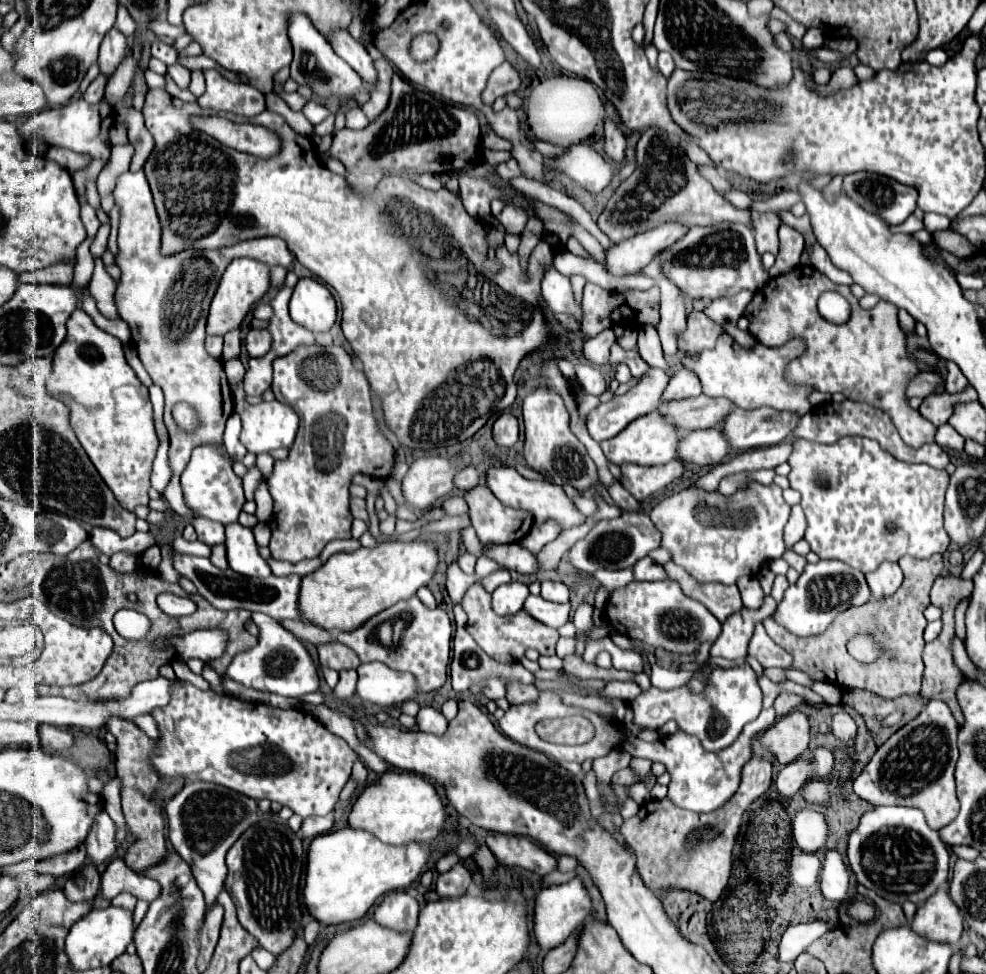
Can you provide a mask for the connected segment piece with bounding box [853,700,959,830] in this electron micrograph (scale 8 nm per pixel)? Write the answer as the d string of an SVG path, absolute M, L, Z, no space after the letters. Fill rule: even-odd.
M931 700L925 710L899 728L883 746L877 748L865 770L853 780L853 790L859 798L873 806L899 804L919 808L927 824L933 830L947 826L959 812L959 800L955 794L955 762L959 726L951 716L951 710L941 700Z

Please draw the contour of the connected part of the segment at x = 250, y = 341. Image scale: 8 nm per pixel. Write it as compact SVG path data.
M253 328L247 336L247 352L249 356L263 356L271 348L271 332Z

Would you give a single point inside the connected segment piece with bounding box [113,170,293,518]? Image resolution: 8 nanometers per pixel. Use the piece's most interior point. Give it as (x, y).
(165, 301)

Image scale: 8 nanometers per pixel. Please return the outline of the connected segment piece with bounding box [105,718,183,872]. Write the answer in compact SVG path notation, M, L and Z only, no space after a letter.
M113 718L107 722L105 728L117 738L115 772L117 772L117 778L121 780L121 806L127 820L127 828L135 836L133 846L129 846L125 854L125 862L131 870L143 872L147 870L147 866L155 866L155 862L159 862L163 854L167 854L165 834L163 834L165 822L161 816L161 798L171 798L175 792L179 792L183 786L183 780L173 778L169 784L161 782L163 778L159 778L149 766L153 740L149 740L149 736L143 730L139 730L131 720Z

